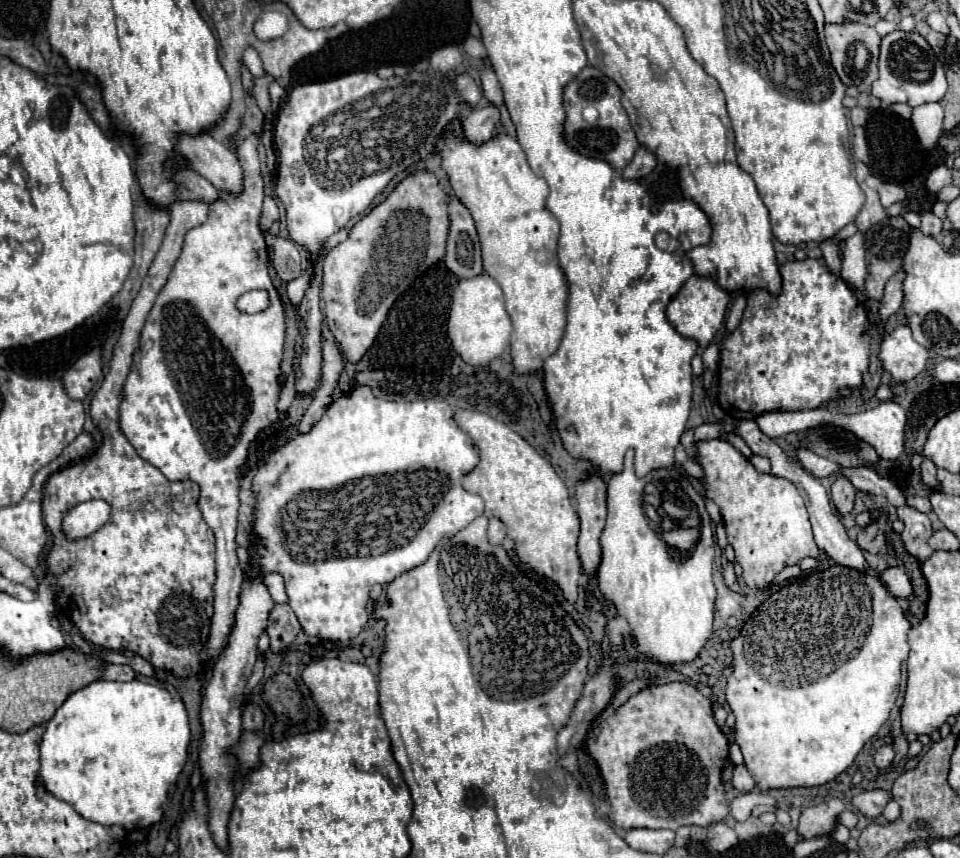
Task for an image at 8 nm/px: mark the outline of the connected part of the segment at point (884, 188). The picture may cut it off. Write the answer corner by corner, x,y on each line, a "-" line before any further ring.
880,183
878,193
880,193
880,203
884,207
890,207
892,203
904,201
904,197
906,197
906,191
900,185
894,185
894,183

